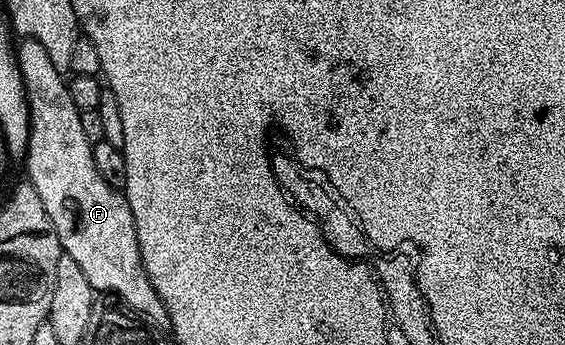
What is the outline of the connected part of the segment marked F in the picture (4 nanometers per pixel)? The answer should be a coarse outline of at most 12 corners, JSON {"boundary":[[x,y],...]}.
{"boundary":[[17,54],[26,178],[62,254],[148,324],[169,313],[130,198],[97,173],[64,72]]}

